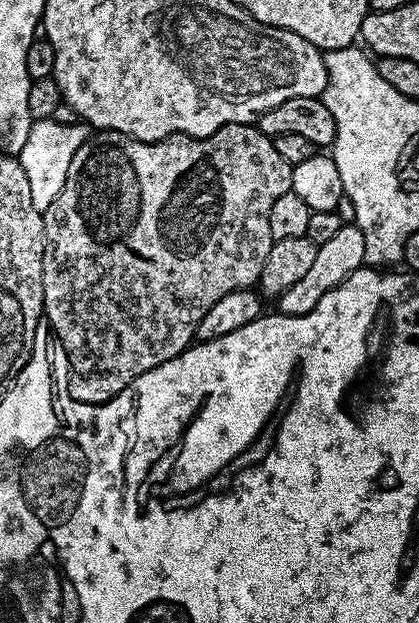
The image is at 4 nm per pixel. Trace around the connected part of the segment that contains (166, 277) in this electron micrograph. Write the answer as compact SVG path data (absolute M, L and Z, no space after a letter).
M252 123L247 125L223 125L208 137L187 137L184 133L174 133L171 137L164 137L160 141L135 141L133 137L127 137L106 129L93 132L88 141L82 143L82 147L78 147L78 151L74 151L74 159L70 159L70 171L66 175L66 183L62 187L62 191L58 191L58 199L54 199L54 203L50 203L50 207L43 210L42 213L44 219L44 262L42 263L44 317L48 324L52 326L56 340L62 343L62 347L68 356L68 394L73 399L87 405L103 405L104 402L112 400L127 385L134 383L134 379L138 379L138 375L146 375L146 371L174 359L183 349L193 344L198 323L202 323L202 315L206 315L206 311L210 311L210 307L214 307L214 303L218 303L218 299L222 299L222 295L230 295L230 291L238 291L239 289L252 289L259 282L262 263L266 263L266 255L270 255L270 247L273 242L270 235L270 207L274 207L277 199L290 192L292 188L292 167L290 163L286 163L286 159L282 159L282 155L278 155L278 151L274 151L272 138L266 136L259 127Z

